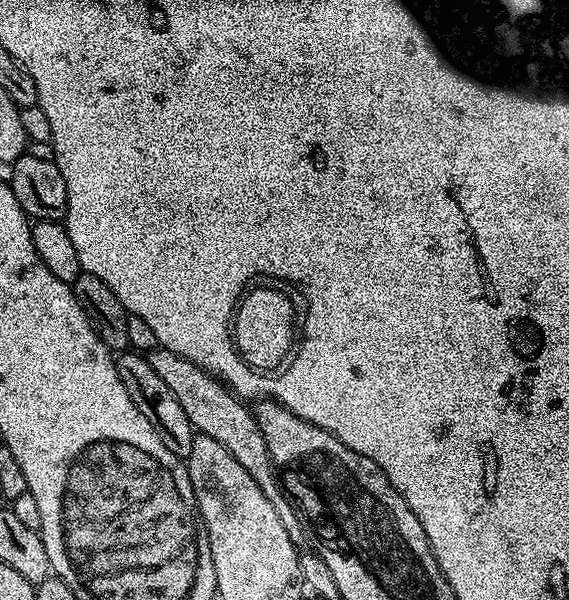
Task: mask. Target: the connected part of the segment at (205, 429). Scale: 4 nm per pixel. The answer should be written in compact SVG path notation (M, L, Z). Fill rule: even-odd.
M157 346L147 353L146 357L151 369L158 374L159 378L162 378L163 385L178 400L178 405L182 406L182 411L189 418L193 429L199 435L214 438L215 441L222 442L227 447L230 454L234 455L234 459L241 464L242 470L246 470L246 474L250 474L250 478L258 482L262 494L270 498L270 506L274 506L274 514L278 514L278 519L282 521L290 542L294 542L298 550L303 549L304 540L306 544L306 529L300 523L294 506L288 501L288 497L284 495L280 487L276 465L273 464L269 451L266 450L265 438L257 424L255 413L211 372L174 354L174 350Z

